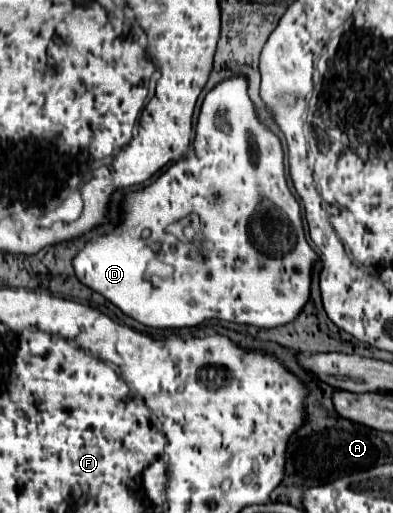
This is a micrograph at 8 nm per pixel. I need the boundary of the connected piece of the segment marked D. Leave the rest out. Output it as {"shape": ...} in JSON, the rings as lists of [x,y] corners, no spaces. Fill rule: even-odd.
{"shape":[[[233,76],[205,96],[195,126],[193,156],[171,164],[151,186],[127,194],[117,230],[87,242],[75,256],[73,266],[77,278],[85,286],[99,292],[145,326],[183,328],[217,318],[273,328],[295,320],[309,300],[311,266],[315,258],[317,254],[305,240],[299,202],[291,196],[285,182],[281,142],[273,132],[259,124],[243,76]],[[179,222],[185,222],[185,228],[171,228]],[[125,226],[137,234],[125,230]],[[171,240],[175,242],[173,250],[169,250]],[[161,258],[169,258],[169,266],[173,266],[171,276],[149,276],[147,264]]]}

